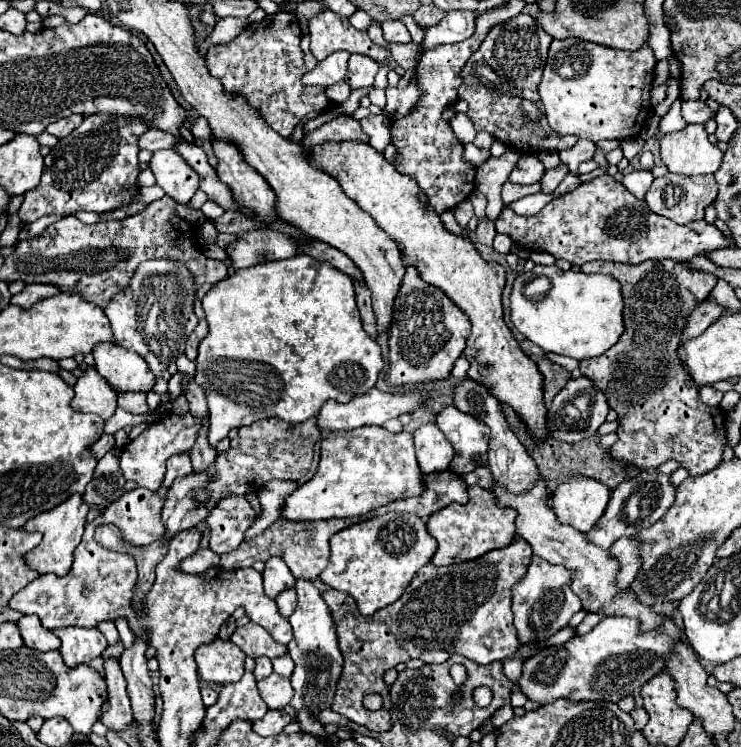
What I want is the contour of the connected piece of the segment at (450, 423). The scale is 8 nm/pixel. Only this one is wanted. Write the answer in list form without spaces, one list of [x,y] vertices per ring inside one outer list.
[[[445,407],[437,415],[435,423],[445,433],[445,437],[453,445],[453,449],[457,451],[457,455],[453,457],[453,467],[451,467],[455,473],[465,475],[465,473],[475,471],[477,467],[487,467],[487,453],[489,453],[489,449],[487,449],[487,427],[481,421],[477,421],[469,413],[461,413],[457,407]]]

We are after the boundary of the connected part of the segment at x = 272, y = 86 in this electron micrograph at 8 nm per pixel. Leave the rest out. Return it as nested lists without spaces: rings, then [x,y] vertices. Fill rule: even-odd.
[[[279,11],[261,23],[249,23],[231,43],[211,45],[207,53],[207,69],[213,77],[221,79],[225,93],[245,97],[247,103],[265,117],[267,125],[283,137],[291,137],[305,117],[329,105],[323,87],[307,87],[301,83],[301,75],[307,73],[307,67],[303,63],[299,35],[301,27],[297,17]]]

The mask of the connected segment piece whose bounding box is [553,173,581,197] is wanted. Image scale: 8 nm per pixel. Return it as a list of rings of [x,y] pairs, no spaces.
[[[569,173],[569,175],[559,183],[559,187],[553,191],[553,195],[555,195],[555,197],[561,197],[561,195],[565,195],[565,193],[573,191],[579,183],[581,183],[581,181],[579,181],[575,175],[571,175],[571,173]]]

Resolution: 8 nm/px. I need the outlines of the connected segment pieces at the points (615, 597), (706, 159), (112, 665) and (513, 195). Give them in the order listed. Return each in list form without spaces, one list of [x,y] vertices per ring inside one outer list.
[[[543,479],[537,481],[531,491],[521,493],[521,495],[507,493],[507,489],[499,487],[497,483],[493,485],[491,491],[497,497],[501,507],[511,507],[517,511],[517,521],[515,521],[517,535],[523,537],[531,545],[533,555],[539,555],[539,557],[553,561],[553,563],[563,563],[567,569],[573,571],[571,589],[581,599],[585,611],[599,613],[601,617],[621,615],[621,617],[637,619],[641,633],[653,631],[659,625],[663,625],[663,615],[653,611],[653,607],[641,605],[635,599],[635,593],[631,593],[631,589],[617,589],[615,577],[619,571],[619,561],[615,561],[615,557],[611,557],[609,549],[599,549],[599,545],[591,545],[591,541],[587,541],[585,533],[579,533],[571,525],[561,525],[557,521],[551,505],[549,505],[549,497],[547,497],[547,489],[545,489]]]
[[[689,125],[661,139],[661,159],[671,173],[707,175],[721,167],[723,153],[709,143],[703,125]]]
[[[119,659],[105,661],[105,681],[109,687],[109,709],[103,713],[101,723],[111,731],[127,731],[133,723],[133,713],[125,691],[127,683],[119,667]]]
[[[505,181],[503,191],[501,191],[501,199],[505,205],[529,195],[529,193],[539,193],[541,191],[541,183],[533,183],[533,185],[517,185],[511,181]]]

